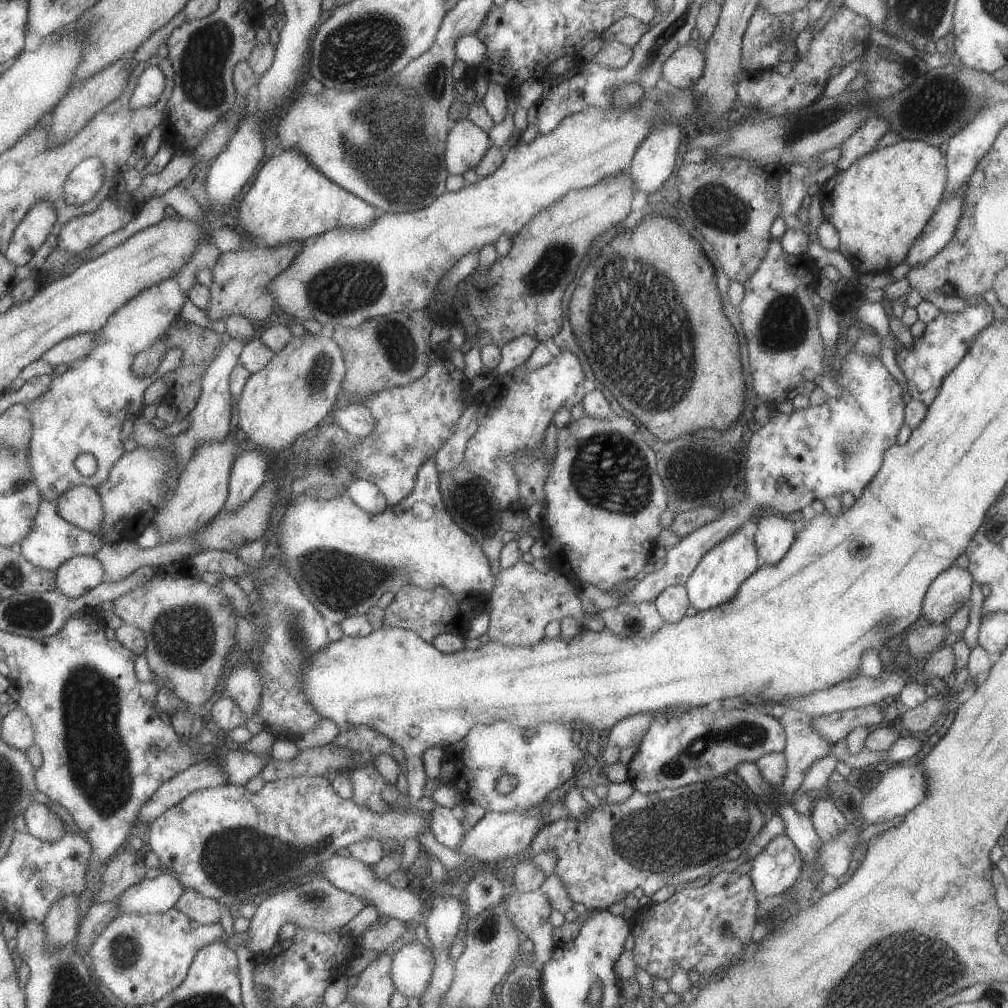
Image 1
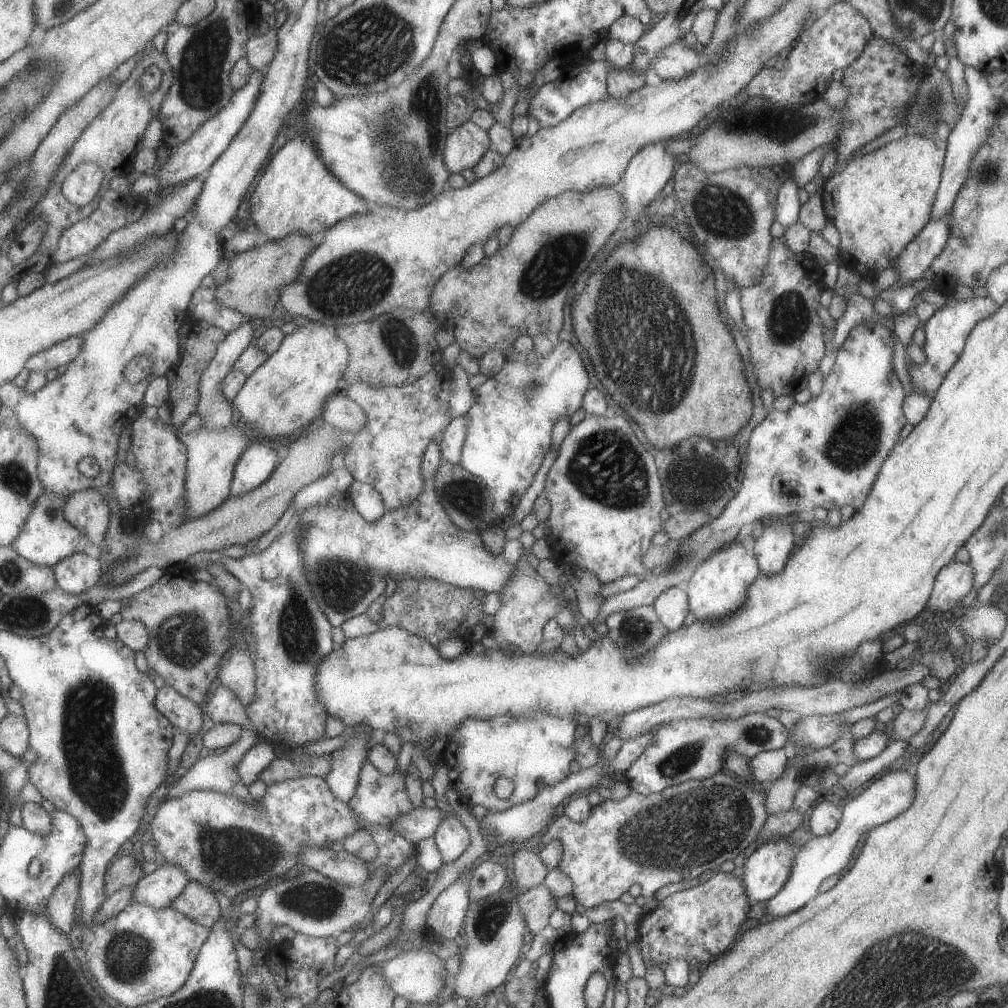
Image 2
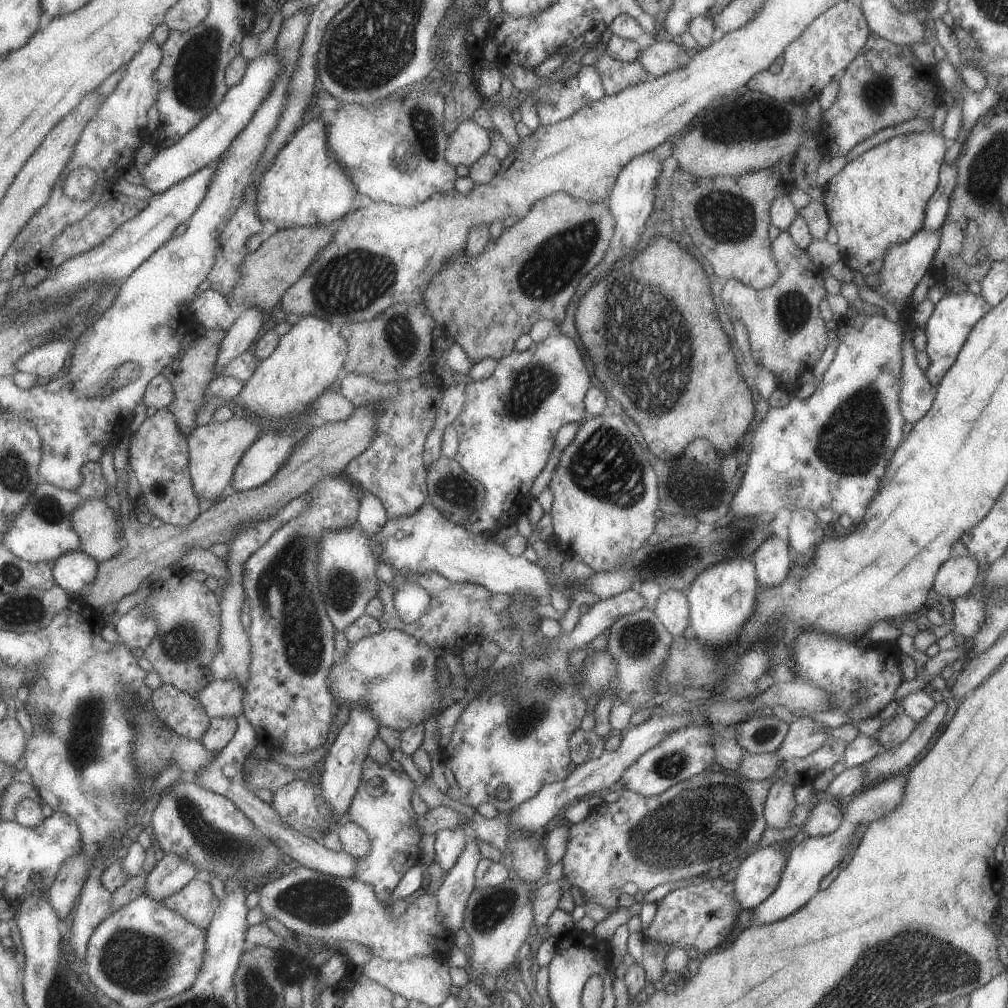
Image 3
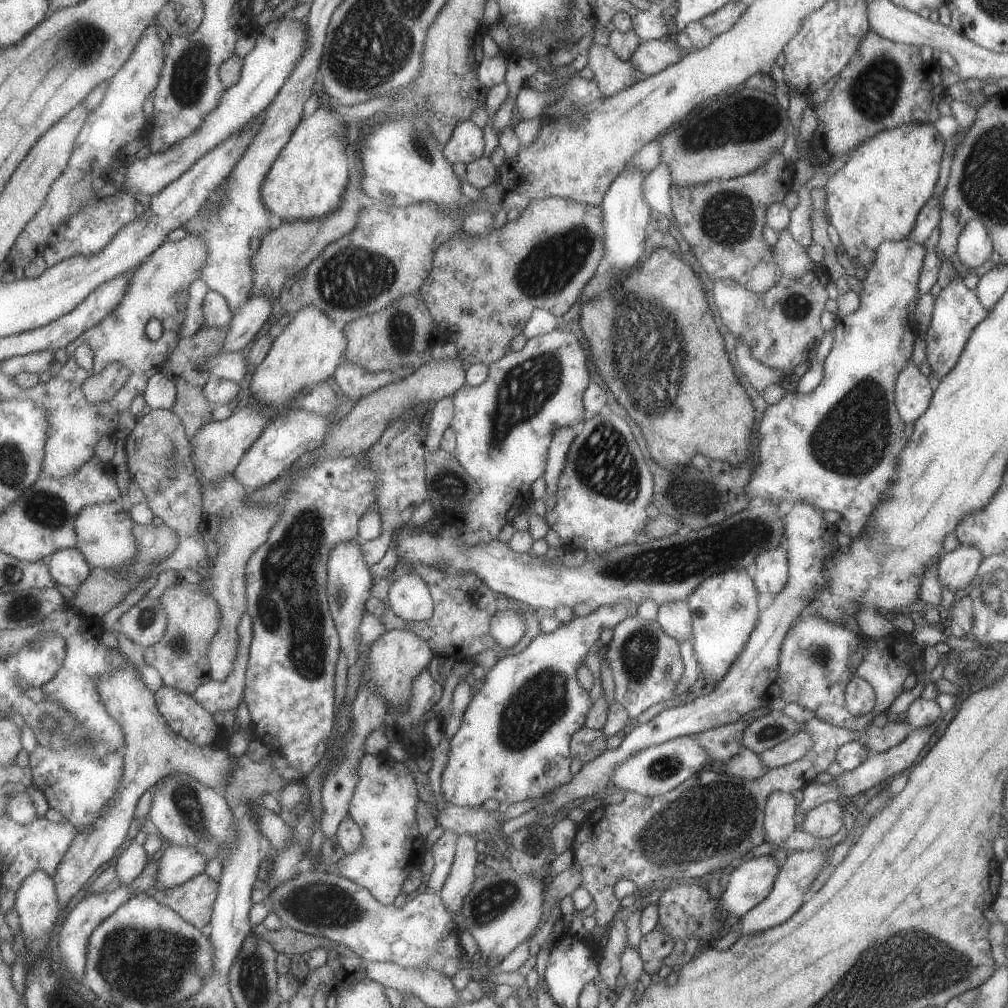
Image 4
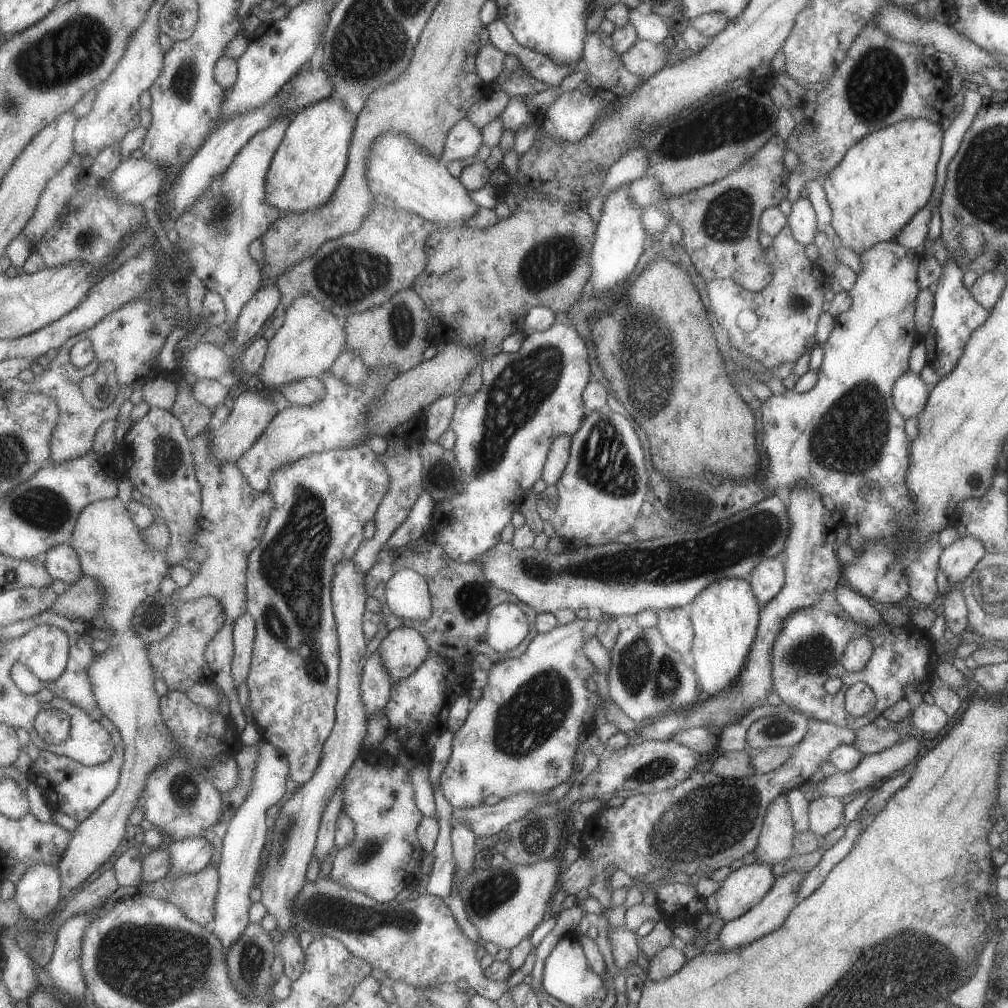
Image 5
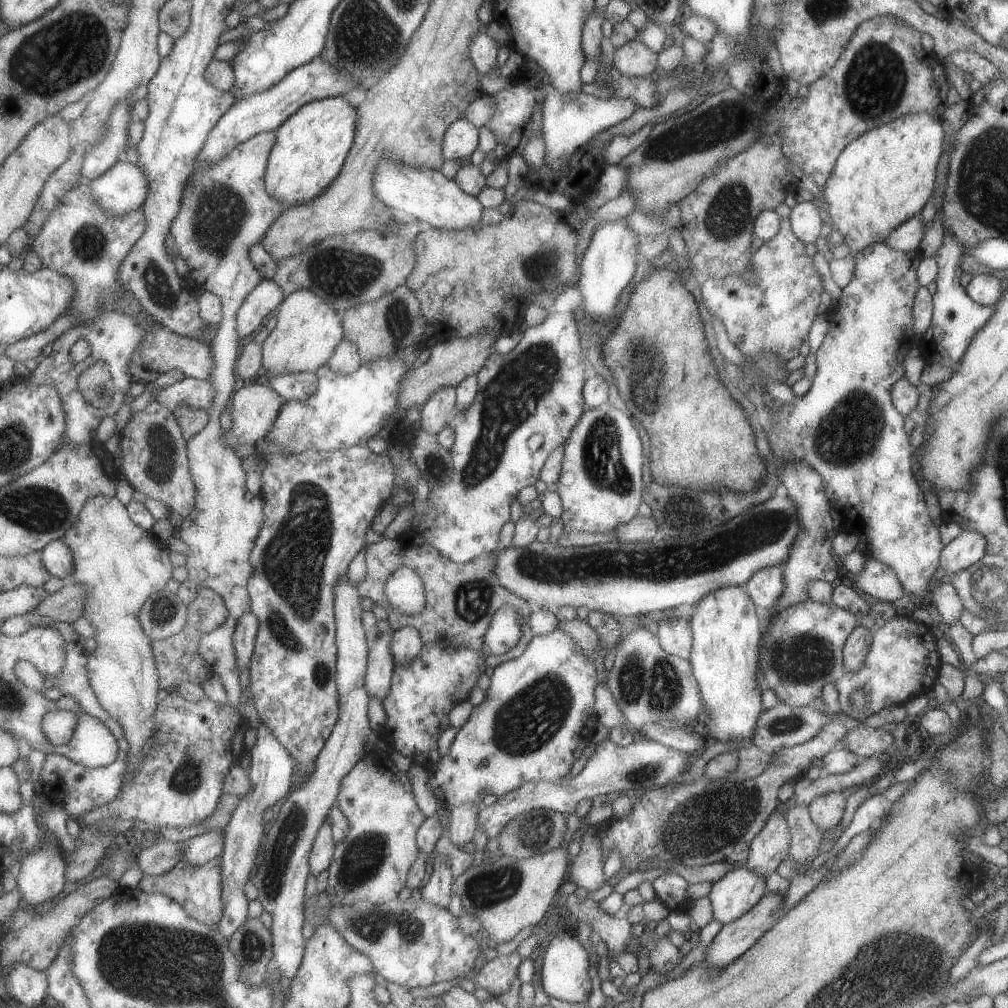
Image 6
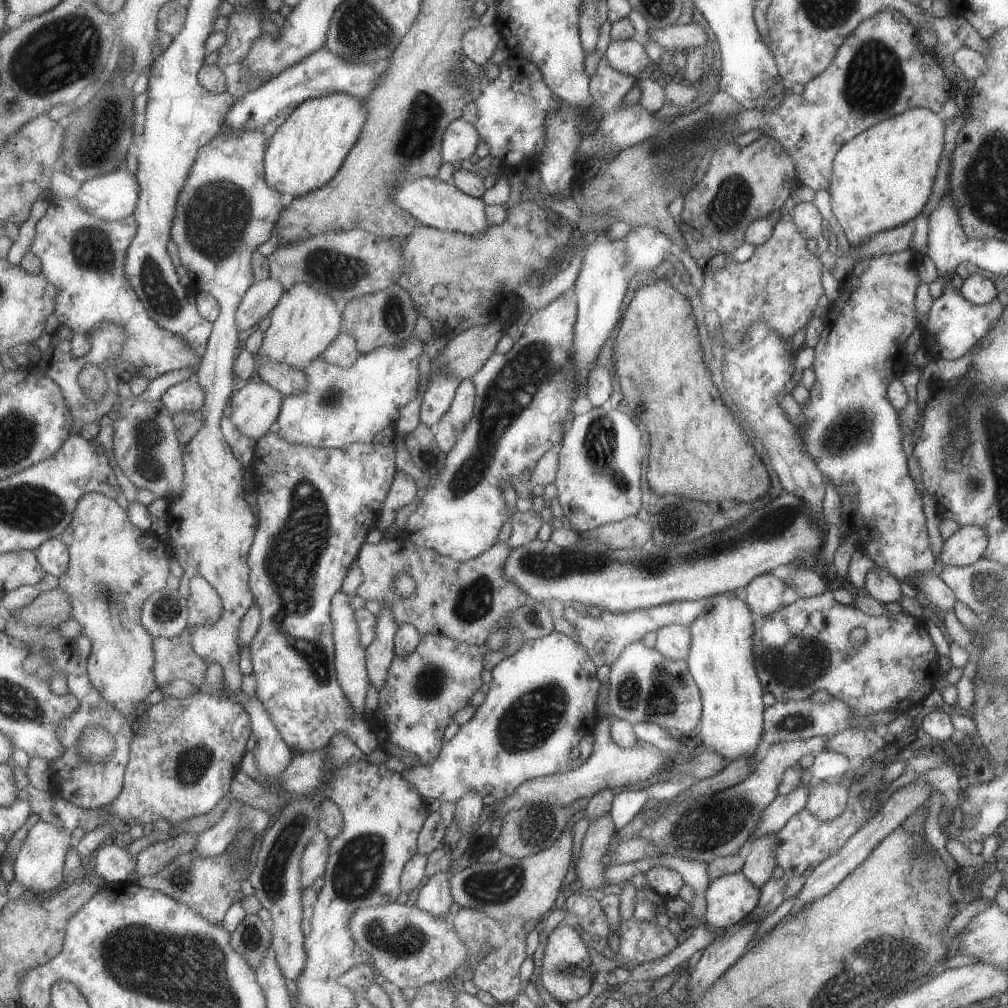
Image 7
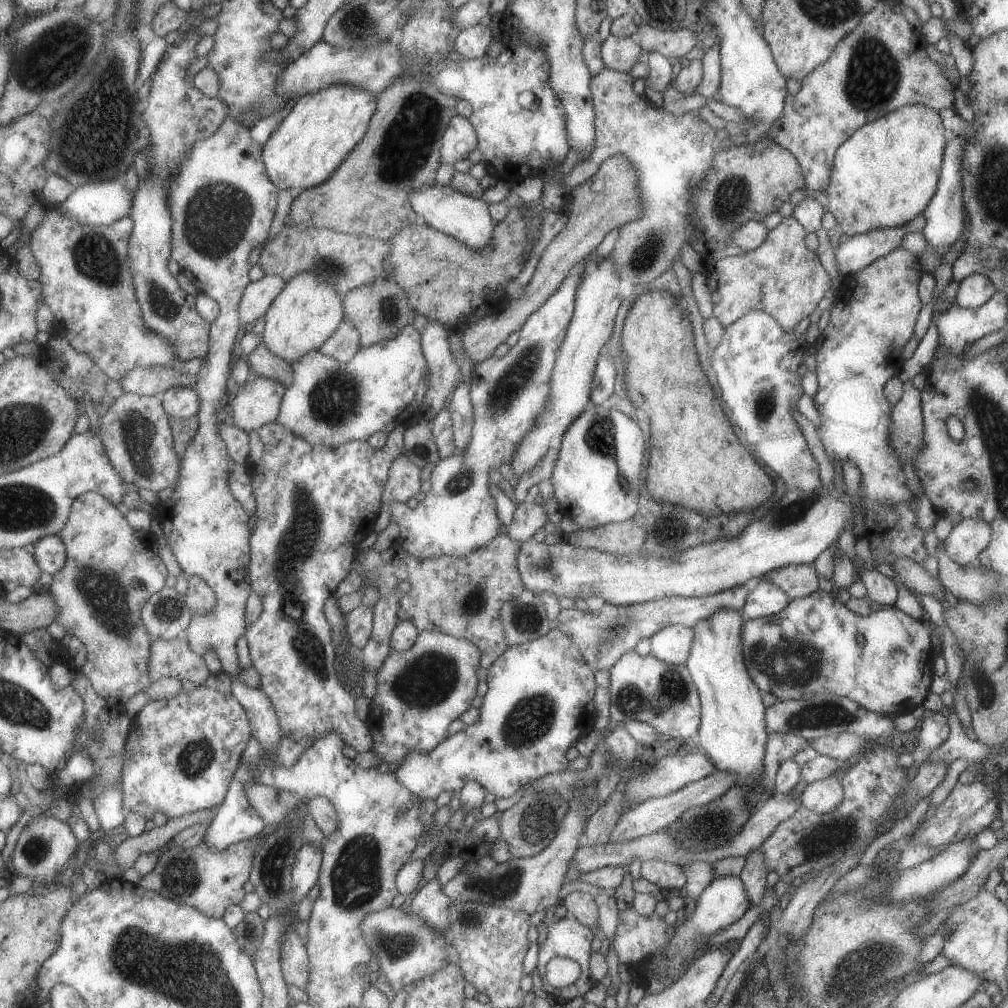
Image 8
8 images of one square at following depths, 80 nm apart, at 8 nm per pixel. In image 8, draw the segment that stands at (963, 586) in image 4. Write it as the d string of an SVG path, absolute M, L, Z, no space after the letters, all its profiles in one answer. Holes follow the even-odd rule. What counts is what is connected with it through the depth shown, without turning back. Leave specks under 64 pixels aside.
M963 519L953 524L948 536L942 541L946 555L960 567L975 563L979 552L985 550L990 541L990 526L979 519Z

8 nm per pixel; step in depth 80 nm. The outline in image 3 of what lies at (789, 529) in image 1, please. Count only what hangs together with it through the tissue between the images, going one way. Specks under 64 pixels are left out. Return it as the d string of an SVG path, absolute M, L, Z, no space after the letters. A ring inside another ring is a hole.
M771 535L765 538L751 554L756 577L761 587L777 586L793 564L794 550L788 540Z

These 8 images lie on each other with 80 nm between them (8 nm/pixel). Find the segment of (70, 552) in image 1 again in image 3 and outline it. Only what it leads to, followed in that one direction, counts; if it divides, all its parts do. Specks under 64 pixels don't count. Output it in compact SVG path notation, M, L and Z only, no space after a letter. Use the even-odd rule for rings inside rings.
M88 462L84 466L83 473L84 483L77 491L62 489L43 481L27 506L13 521L9 532L5 535L4 544L26 561L35 564L46 562L52 566L60 556L82 550L81 537L72 523L72 512L87 499L104 499L103 496L107 494L107 482L99 462Z

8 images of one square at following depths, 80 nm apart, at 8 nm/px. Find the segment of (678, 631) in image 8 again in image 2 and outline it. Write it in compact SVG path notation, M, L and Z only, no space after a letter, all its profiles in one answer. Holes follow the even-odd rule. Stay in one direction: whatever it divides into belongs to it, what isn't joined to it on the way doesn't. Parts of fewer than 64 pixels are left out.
M683 585L662 590L654 600L653 605L659 620L668 631L680 627L690 611Z

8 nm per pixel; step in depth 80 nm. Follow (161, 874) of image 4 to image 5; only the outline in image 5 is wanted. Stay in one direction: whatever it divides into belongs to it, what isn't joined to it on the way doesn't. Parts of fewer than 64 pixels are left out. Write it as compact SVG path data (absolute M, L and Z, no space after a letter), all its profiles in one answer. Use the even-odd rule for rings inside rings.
M204 837L196 839L172 840L168 845L172 867L170 874L195 874L207 868L215 854L215 846Z

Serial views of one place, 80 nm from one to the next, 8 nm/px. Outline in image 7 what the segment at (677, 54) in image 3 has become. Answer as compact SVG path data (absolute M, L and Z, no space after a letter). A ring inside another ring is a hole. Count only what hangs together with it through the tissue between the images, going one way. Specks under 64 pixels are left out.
M633 39L611 41L604 55L613 70L635 78L642 76L642 70L650 62L645 49Z

